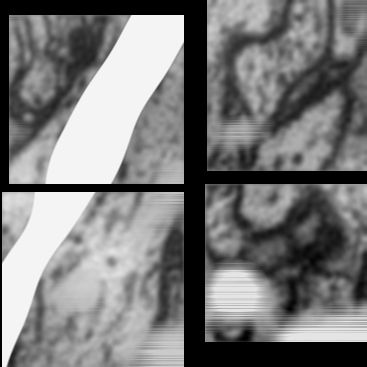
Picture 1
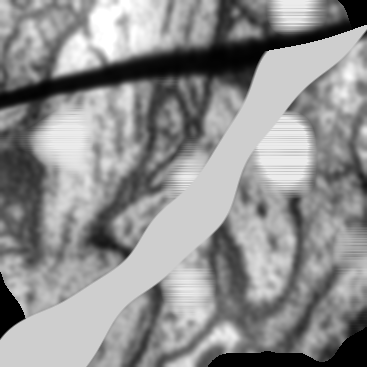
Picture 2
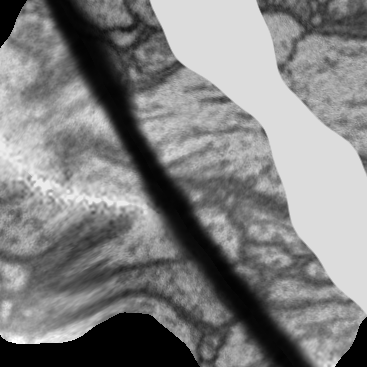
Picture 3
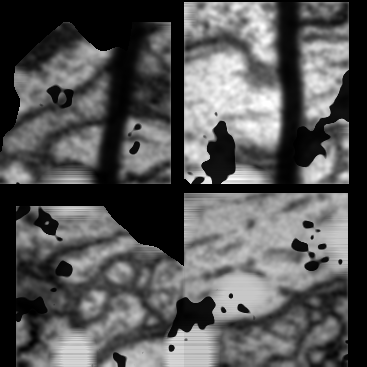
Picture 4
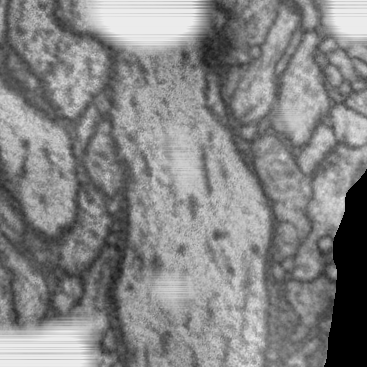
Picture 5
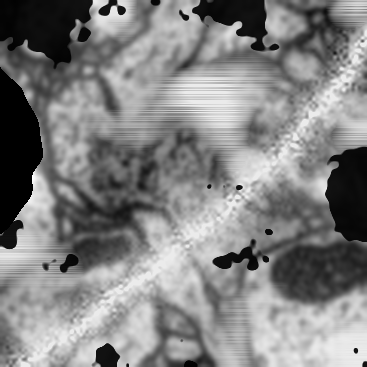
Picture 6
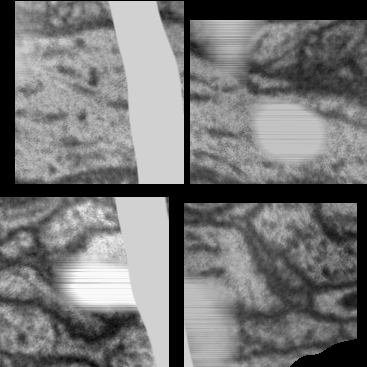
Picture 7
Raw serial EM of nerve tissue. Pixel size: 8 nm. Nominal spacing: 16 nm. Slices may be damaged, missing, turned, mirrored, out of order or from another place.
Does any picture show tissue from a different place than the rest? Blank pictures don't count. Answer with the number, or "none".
6

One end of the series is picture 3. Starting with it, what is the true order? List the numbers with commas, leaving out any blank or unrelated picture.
3, 2, 4, 1, 5, 7

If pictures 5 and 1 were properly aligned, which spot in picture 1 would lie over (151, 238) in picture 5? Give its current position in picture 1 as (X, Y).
(143, 255)

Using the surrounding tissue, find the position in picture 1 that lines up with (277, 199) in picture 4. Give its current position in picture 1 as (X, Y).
(114, 296)

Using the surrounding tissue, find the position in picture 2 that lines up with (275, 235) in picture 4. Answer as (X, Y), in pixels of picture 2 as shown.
(141, 46)

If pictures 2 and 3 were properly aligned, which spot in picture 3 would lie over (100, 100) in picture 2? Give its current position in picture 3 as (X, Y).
(159, 132)

